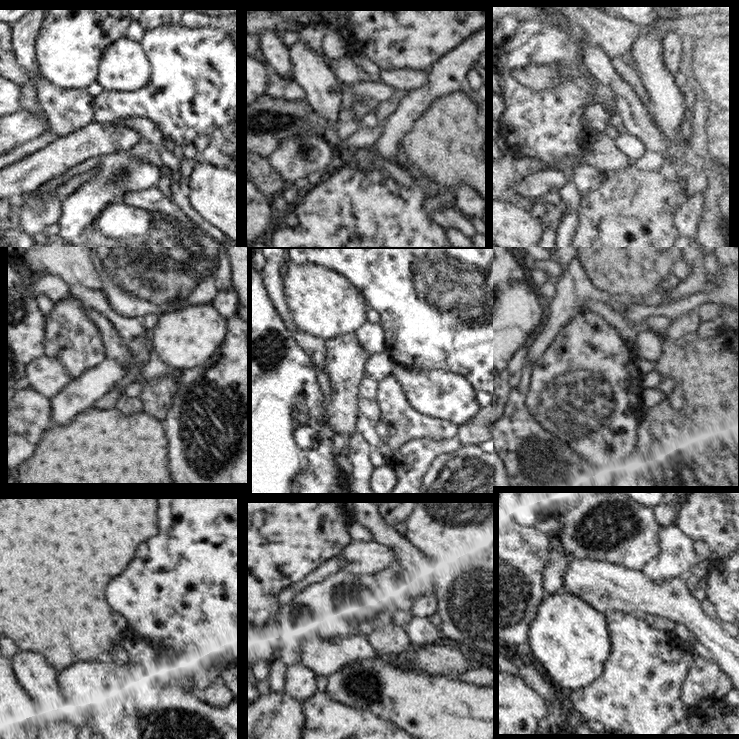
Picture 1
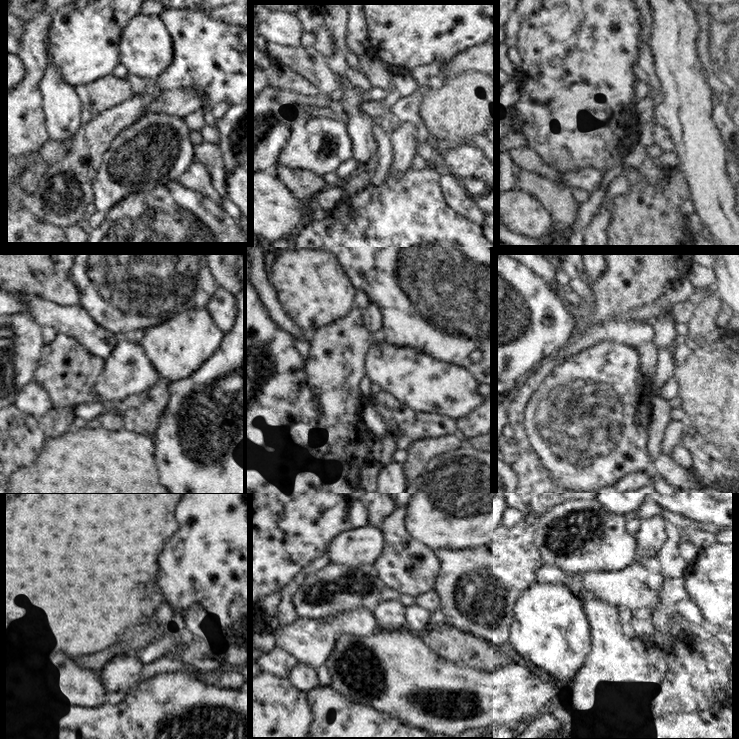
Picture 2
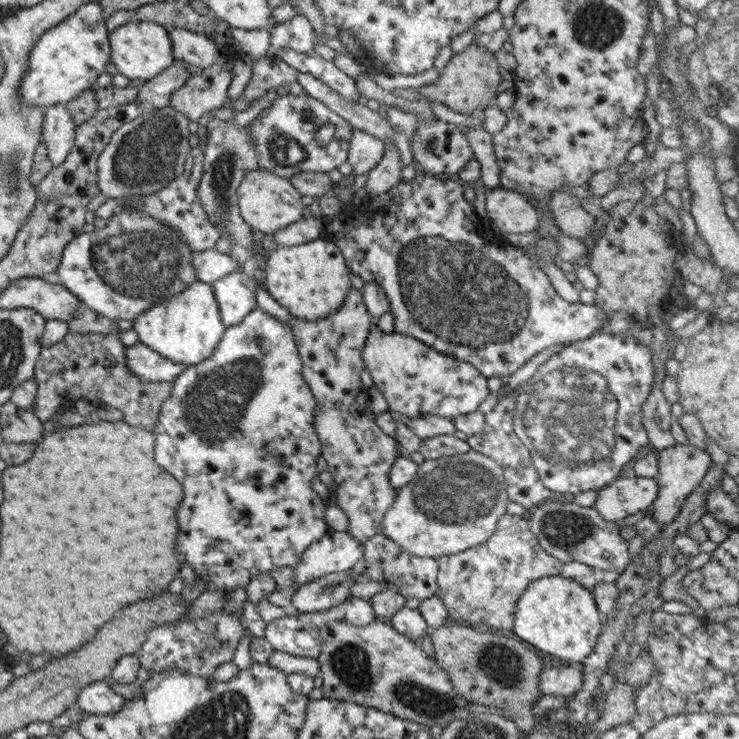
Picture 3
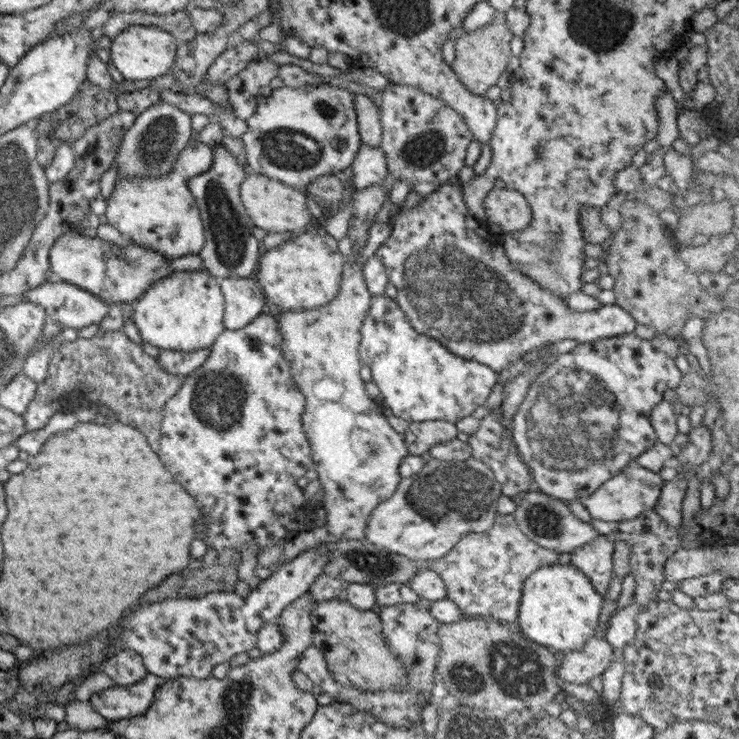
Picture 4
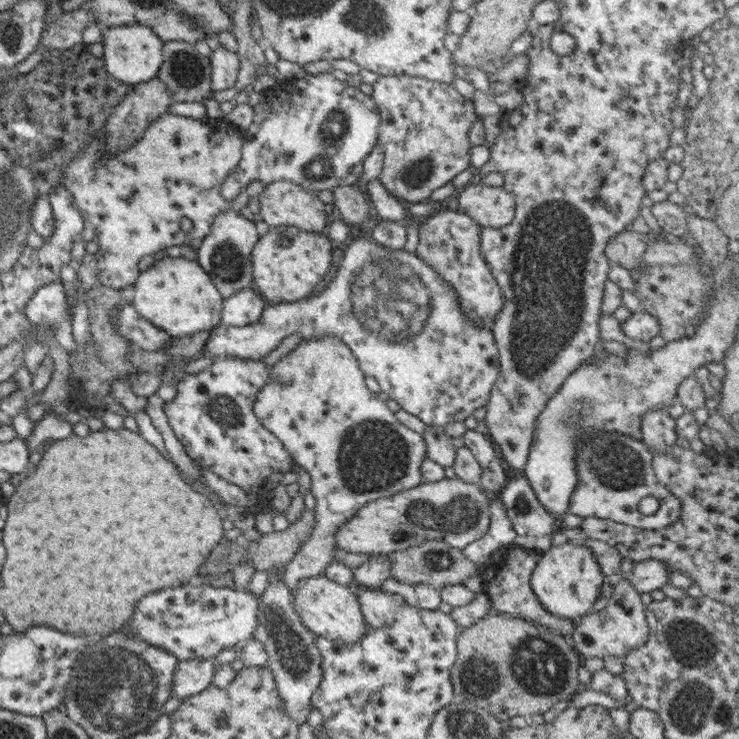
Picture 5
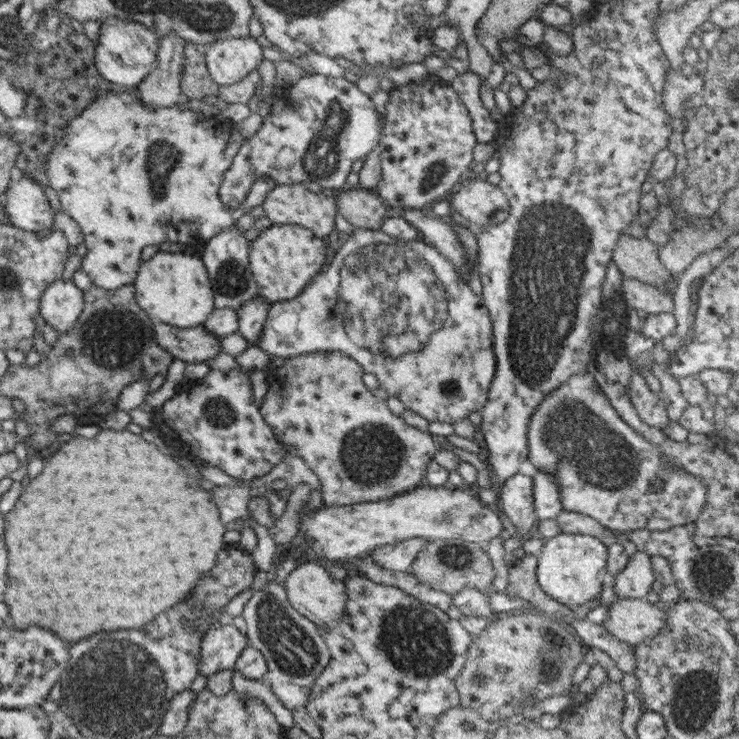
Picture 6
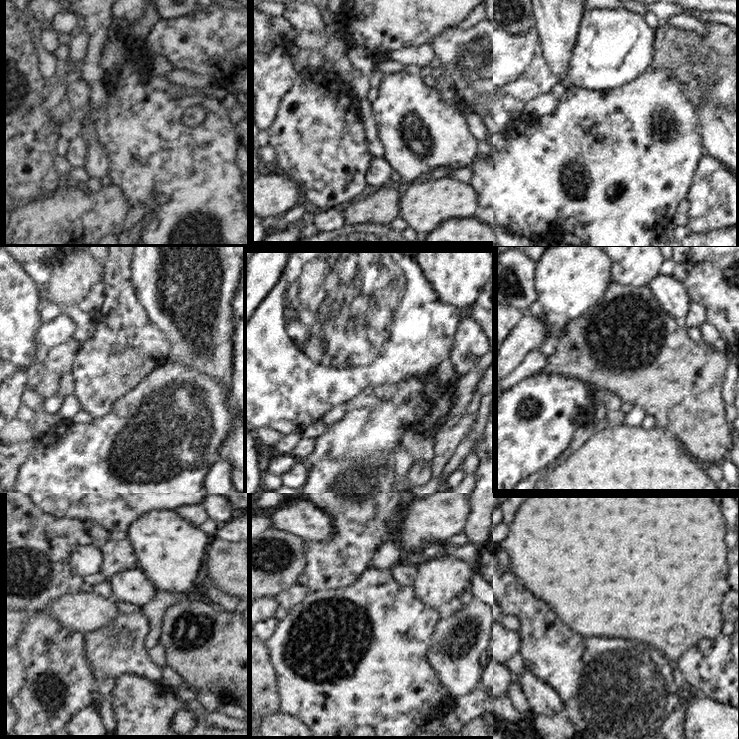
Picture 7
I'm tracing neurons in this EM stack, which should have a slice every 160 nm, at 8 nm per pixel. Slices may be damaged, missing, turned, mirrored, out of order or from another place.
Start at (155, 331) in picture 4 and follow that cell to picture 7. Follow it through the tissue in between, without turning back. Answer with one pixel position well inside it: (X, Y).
(571, 276)

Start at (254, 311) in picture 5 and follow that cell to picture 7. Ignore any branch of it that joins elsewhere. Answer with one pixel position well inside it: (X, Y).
(470, 344)

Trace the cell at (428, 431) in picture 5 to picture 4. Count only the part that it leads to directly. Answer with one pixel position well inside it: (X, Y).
(419, 436)

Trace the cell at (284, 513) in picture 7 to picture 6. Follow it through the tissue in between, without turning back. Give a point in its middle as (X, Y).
(397, 557)

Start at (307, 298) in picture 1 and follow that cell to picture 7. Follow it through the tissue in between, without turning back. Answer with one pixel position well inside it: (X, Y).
(457, 263)

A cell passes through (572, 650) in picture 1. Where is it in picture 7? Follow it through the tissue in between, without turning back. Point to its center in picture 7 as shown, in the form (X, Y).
(169, 550)

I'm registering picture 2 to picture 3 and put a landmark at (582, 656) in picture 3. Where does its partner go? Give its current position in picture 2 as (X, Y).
(575, 654)

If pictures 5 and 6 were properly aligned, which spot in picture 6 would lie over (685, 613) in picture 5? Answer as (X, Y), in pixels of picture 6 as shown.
(685, 613)

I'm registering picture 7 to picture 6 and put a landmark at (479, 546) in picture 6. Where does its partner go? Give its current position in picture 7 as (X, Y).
(264, 543)

